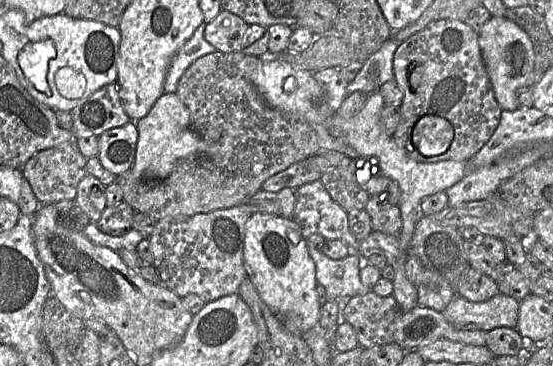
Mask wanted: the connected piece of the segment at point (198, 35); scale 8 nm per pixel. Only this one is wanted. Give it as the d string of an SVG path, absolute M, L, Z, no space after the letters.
M204 22L201 23L190 39L173 56L164 81L164 93L175 93L178 82L185 70L198 58L216 51L204 39L206 25Z

